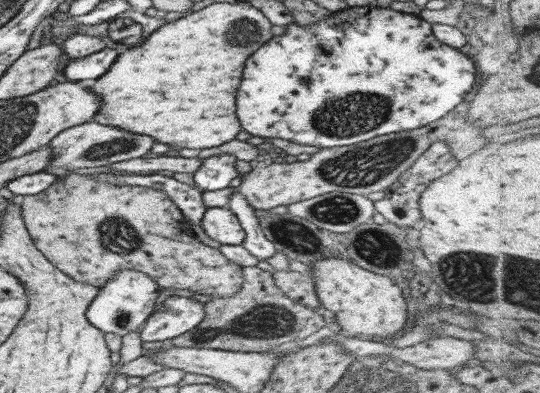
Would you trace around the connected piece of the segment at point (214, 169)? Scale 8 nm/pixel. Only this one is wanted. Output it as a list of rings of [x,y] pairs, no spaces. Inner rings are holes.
[[[219,153],[202,159],[202,167],[197,169],[196,173],[193,173],[195,187],[202,192],[218,191],[218,189],[228,187],[230,181],[240,175],[234,168],[236,160],[229,153]]]

